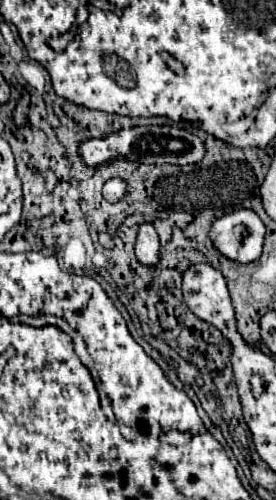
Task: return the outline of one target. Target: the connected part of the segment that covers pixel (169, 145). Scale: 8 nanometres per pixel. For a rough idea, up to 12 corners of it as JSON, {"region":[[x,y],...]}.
{"region":[[173,126],[123,128],[77,150],[91,170],[129,160],[195,164],[203,140]]}

